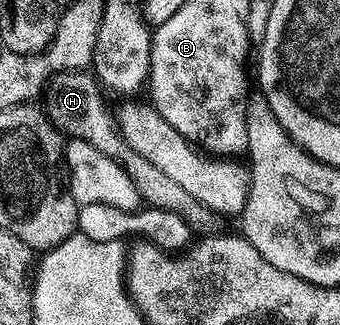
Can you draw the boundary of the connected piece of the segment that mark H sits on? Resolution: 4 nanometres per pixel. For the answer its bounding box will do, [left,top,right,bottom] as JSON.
[44,70,224,236]

